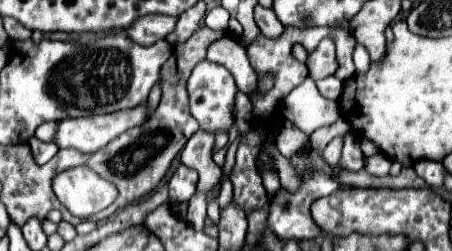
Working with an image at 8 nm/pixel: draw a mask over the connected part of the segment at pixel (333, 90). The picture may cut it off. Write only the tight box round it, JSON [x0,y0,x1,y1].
[315,75,343,99]

